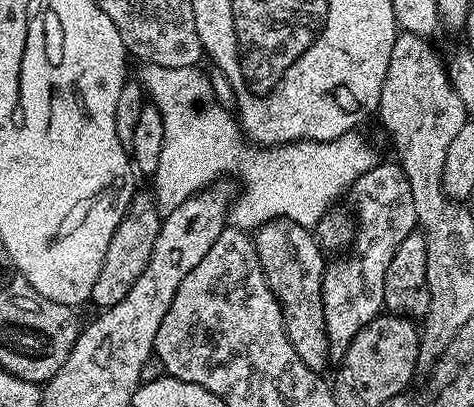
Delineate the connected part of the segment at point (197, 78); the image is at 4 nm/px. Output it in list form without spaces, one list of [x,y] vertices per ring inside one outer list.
[[[143,63],[140,66],[138,82],[149,96],[150,102],[161,113],[161,121],[165,121],[165,145],[161,148],[161,165],[157,165],[157,173],[153,177],[153,194],[160,212],[166,213],[177,209],[181,201],[193,197],[205,187],[212,186],[223,174],[236,175],[243,182],[243,192],[238,192],[227,213],[227,222],[239,231],[248,233],[263,227],[274,219],[288,219],[308,229],[318,228],[319,223],[328,211],[332,210],[331,201],[339,194],[346,192],[377,162],[375,151],[367,147],[359,133],[342,135],[333,141],[313,141],[298,139],[296,143],[280,143],[266,149],[252,145],[245,138],[238,118],[230,110],[219,104],[219,99],[227,105],[234,104],[233,85],[229,85],[229,77],[218,69],[212,70],[211,83],[199,72],[198,66],[170,67],[156,63]]]

